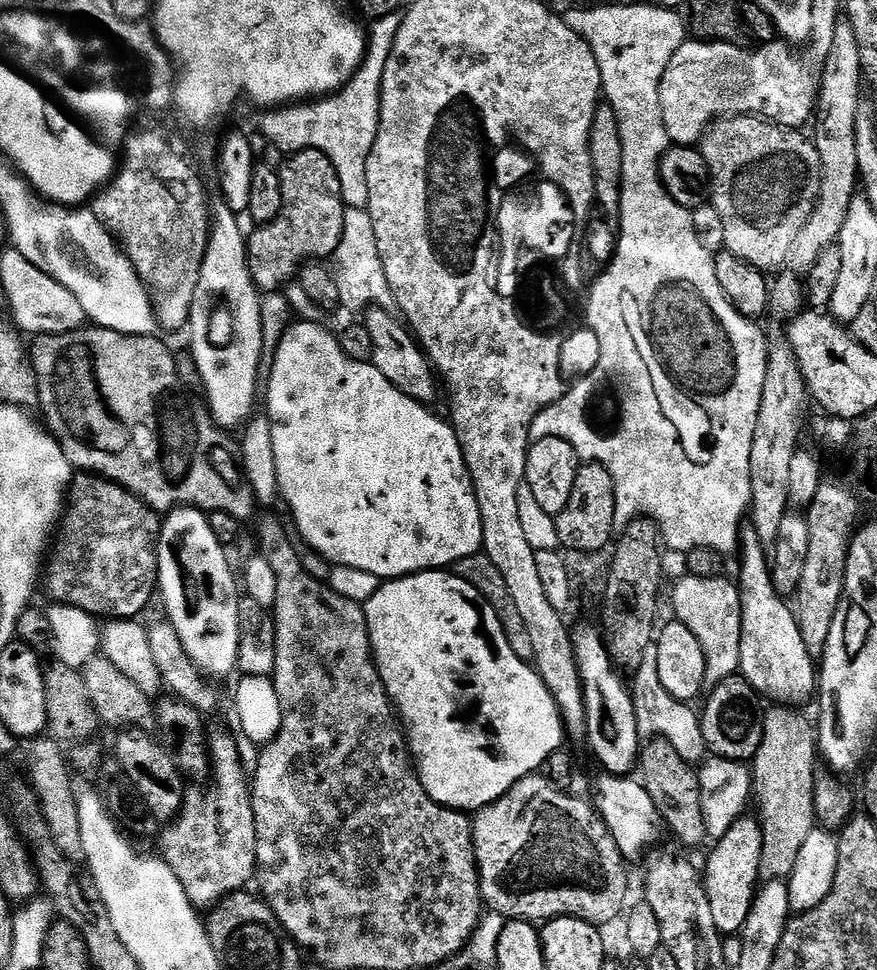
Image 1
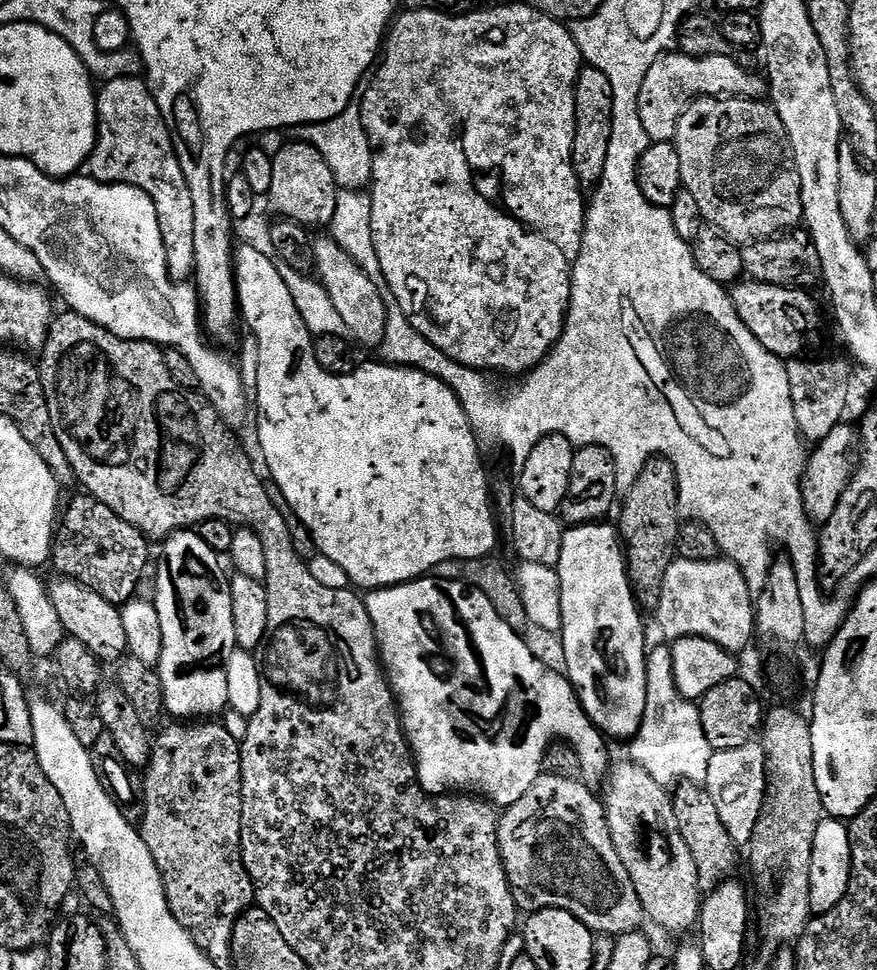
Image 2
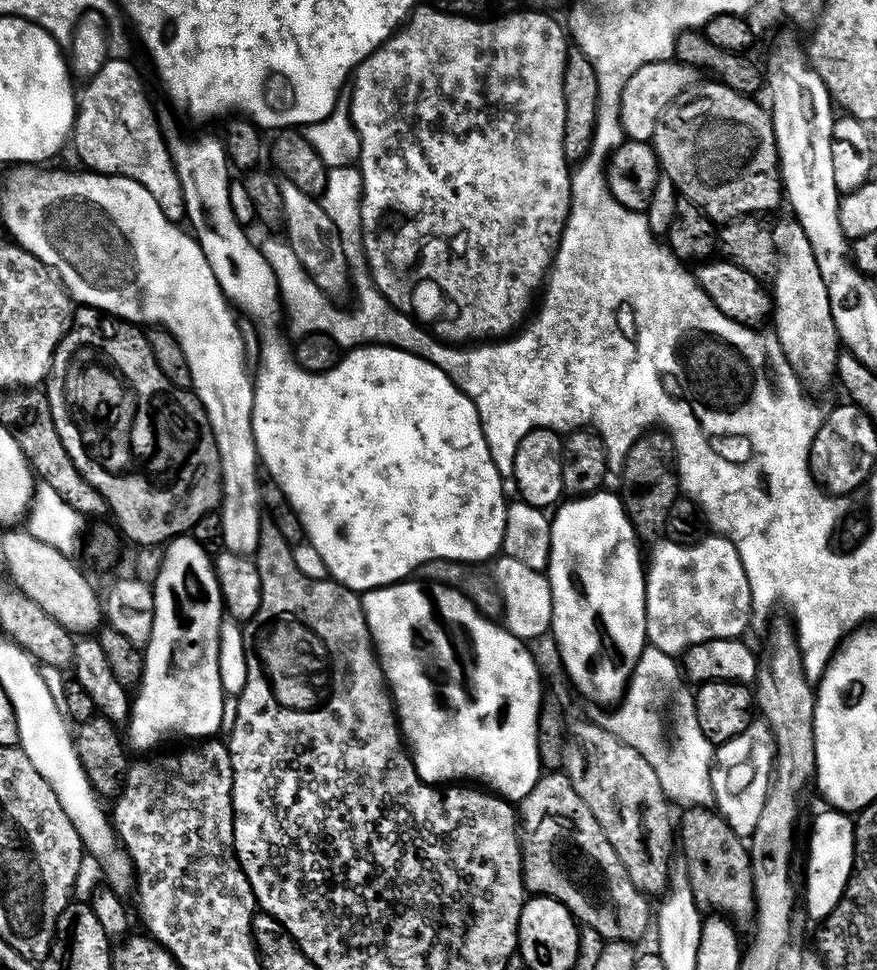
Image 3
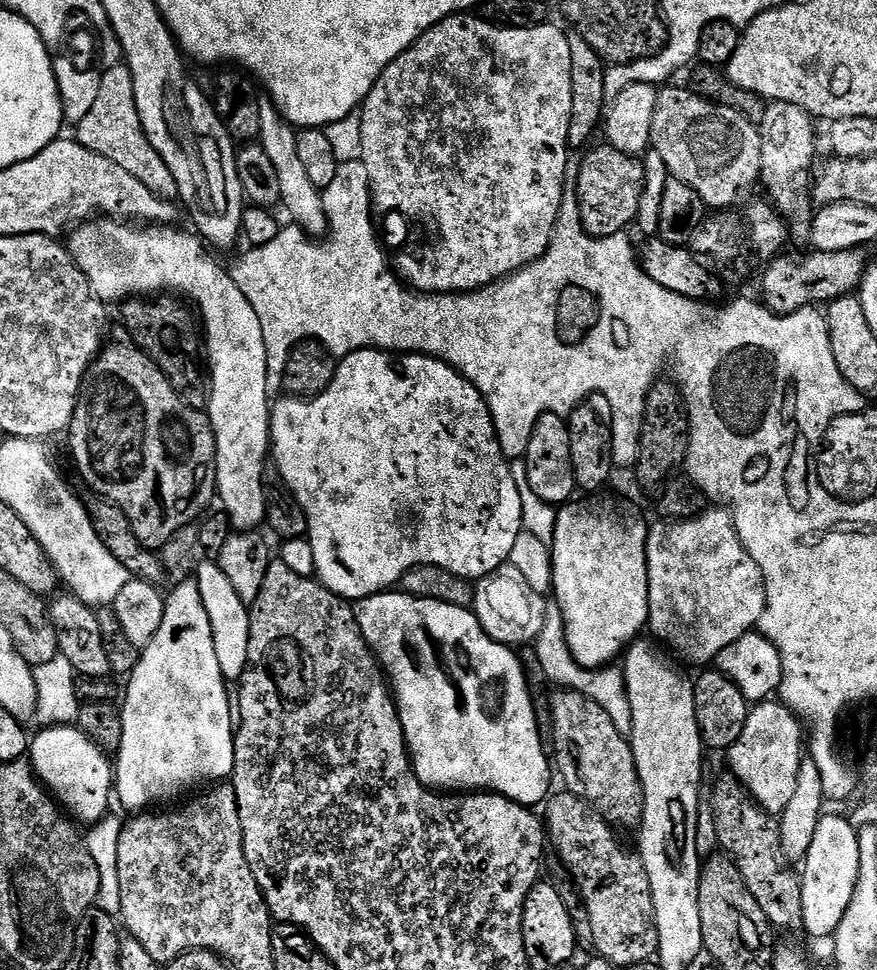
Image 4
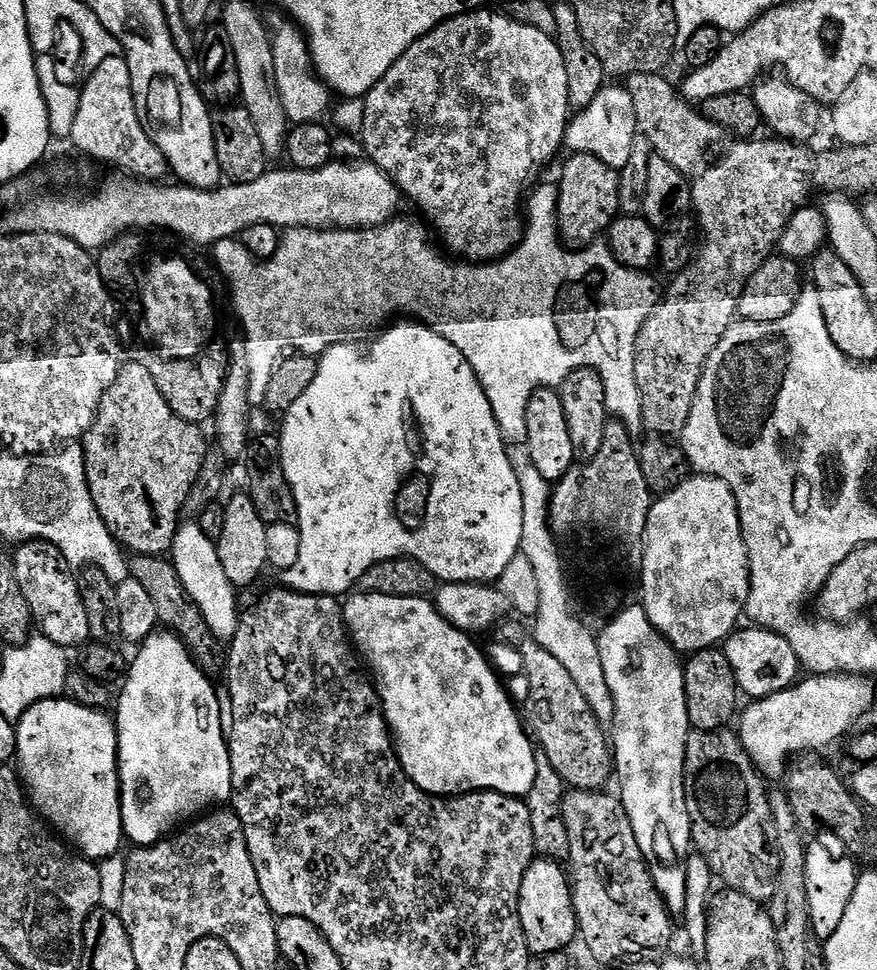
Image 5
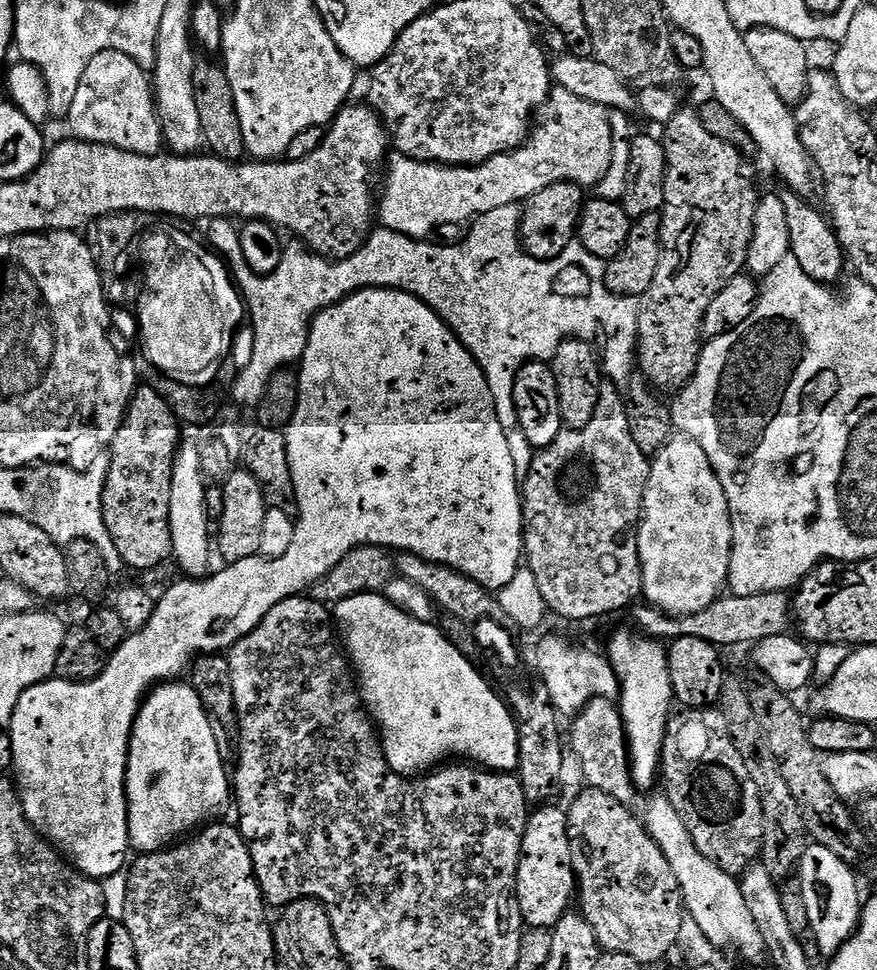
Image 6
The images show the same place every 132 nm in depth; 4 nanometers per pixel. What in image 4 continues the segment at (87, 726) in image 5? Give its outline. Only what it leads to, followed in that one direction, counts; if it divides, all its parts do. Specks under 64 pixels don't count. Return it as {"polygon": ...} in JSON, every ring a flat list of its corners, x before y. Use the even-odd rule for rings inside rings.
{"polygon":[[58,724,44,726,30,740,30,763,43,787,58,801,59,807,73,821,96,824,108,812,108,803,114,800,114,764,109,753,103,752,79,727]]}

